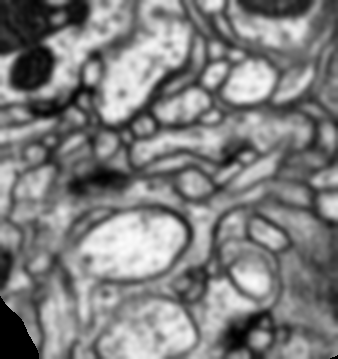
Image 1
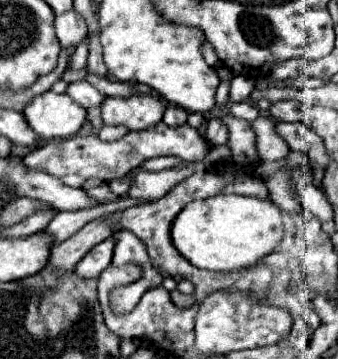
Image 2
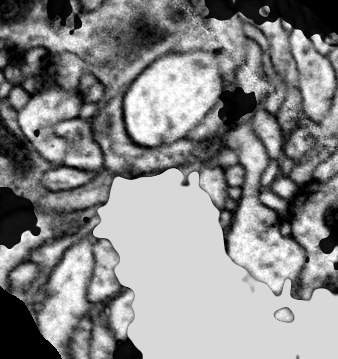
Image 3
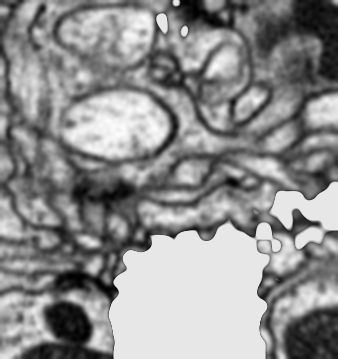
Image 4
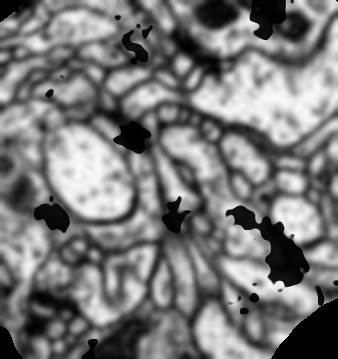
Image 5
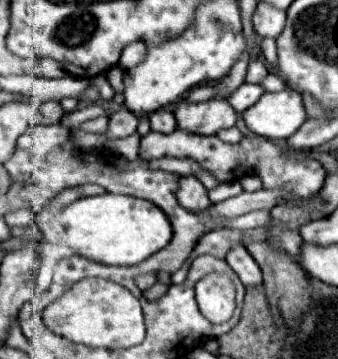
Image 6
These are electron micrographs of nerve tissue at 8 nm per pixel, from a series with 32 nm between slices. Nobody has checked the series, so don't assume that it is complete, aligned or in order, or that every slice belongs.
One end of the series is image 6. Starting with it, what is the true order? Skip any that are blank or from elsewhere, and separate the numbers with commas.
6, 1, 4, 2, 5, 3

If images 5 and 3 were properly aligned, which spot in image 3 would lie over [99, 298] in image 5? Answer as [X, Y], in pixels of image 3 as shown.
[46, 116]

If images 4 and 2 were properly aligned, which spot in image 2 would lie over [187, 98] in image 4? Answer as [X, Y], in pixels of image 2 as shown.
[157, 262]

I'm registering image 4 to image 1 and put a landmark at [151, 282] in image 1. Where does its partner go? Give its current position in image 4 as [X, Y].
[126, 85]

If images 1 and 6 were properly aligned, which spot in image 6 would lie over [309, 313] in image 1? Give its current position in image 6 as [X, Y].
[257, 352]

